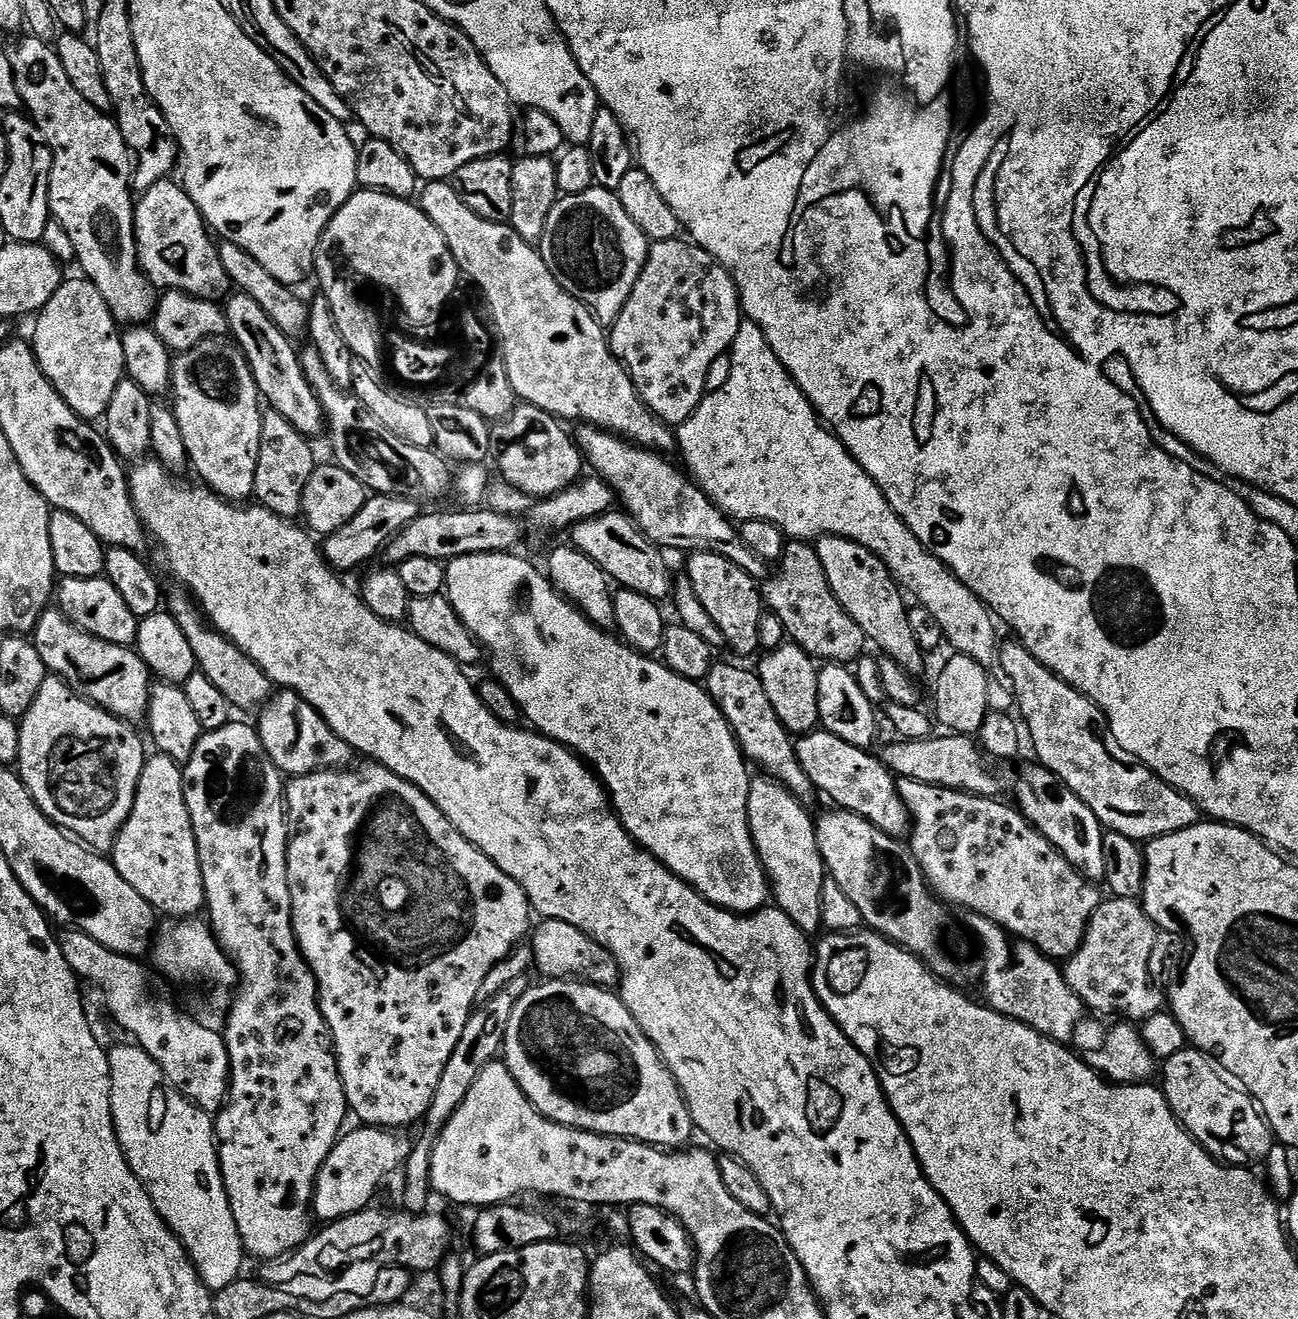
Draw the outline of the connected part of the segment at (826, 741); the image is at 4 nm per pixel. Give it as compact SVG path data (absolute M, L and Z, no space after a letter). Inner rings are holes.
M823 730L801 735L795 745L798 762L802 770L806 770L813 789L820 791L821 788L836 803L833 805L866 818L887 836L904 838L909 835L908 808L896 789L897 777L889 772L883 759L876 757L875 760L871 751L850 746L850 742L842 742L835 732Z

